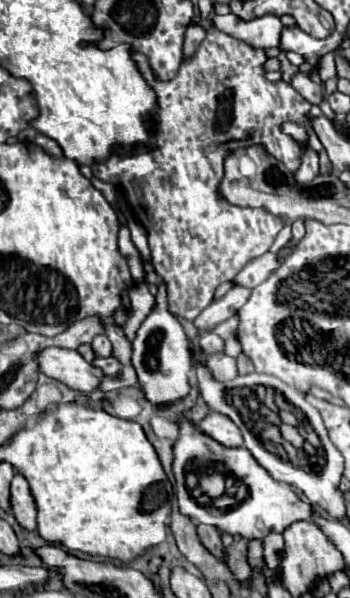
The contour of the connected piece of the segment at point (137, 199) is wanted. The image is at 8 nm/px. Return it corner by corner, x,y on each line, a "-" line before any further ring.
209,28
205,40
193,58
185,58
179,74
171,82
159,82
147,66
143,54
133,52
133,62
137,64
145,82
153,88
157,96
157,108
149,118
149,142
137,144
131,150
115,150
105,162
95,162
91,166
93,176
103,182
113,184
127,198
135,220
145,228
151,248
151,260
155,272
167,284
169,310
177,318
195,320
213,300
215,288
221,282
231,280
251,258
257,258
269,250
275,236
283,228
283,222
263,208
241,208
225,202
217,188
223,178
223,158
247,142
263,142
265,150
281,160
287,168
297,170
303,156
303,146
291,136
283,134
279,124
297,122
307,124
307,114
311,104
287,82
269,82
263,74
263,62
267,60
263,50
255,50
223,34
217,28

